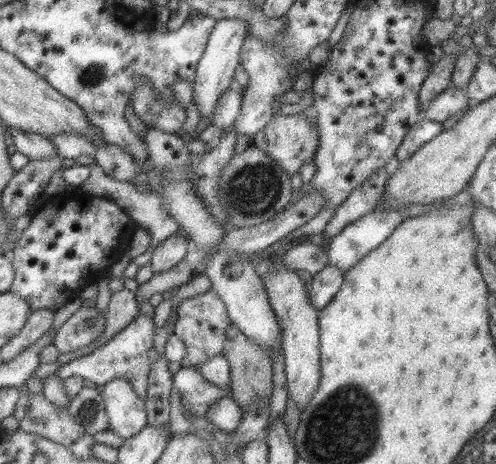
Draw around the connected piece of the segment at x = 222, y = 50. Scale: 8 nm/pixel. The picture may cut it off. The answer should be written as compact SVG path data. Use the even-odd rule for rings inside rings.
M222 19L216 22L209 34L206 49L198 61L196 76L192 82L192 102L195 103L198 113L208 124L212 122L214 108L220 94L225 89L229 89L235 67L239 63L238 55L241 44L243 44L243 38L247 36L247 33L248 23L244 23L239 19Z

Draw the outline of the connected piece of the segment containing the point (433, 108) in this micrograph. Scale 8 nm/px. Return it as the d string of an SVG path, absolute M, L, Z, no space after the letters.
M447 87L431 100L421 117L441 123L449 116L461 112L467 104L468 98L464 89Z

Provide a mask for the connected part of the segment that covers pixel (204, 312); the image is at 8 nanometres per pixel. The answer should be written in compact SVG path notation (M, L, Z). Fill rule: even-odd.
M209 289L207 292L191 294L190 298L183 299L176 310L177 317L172 327L172 334L179 337L185 349L180 358L180 366L199 371L204 362L222 354L225 333L230 325L225 303L217 292Z

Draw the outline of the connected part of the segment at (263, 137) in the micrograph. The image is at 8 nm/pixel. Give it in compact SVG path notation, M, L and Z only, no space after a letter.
M275 113L271 120L250 138L250 146L261 150L272 158L288 175L298 172L299 166L315 156L315 150L319 146L319 131L316 123L309 124L302 113L291 115Z

